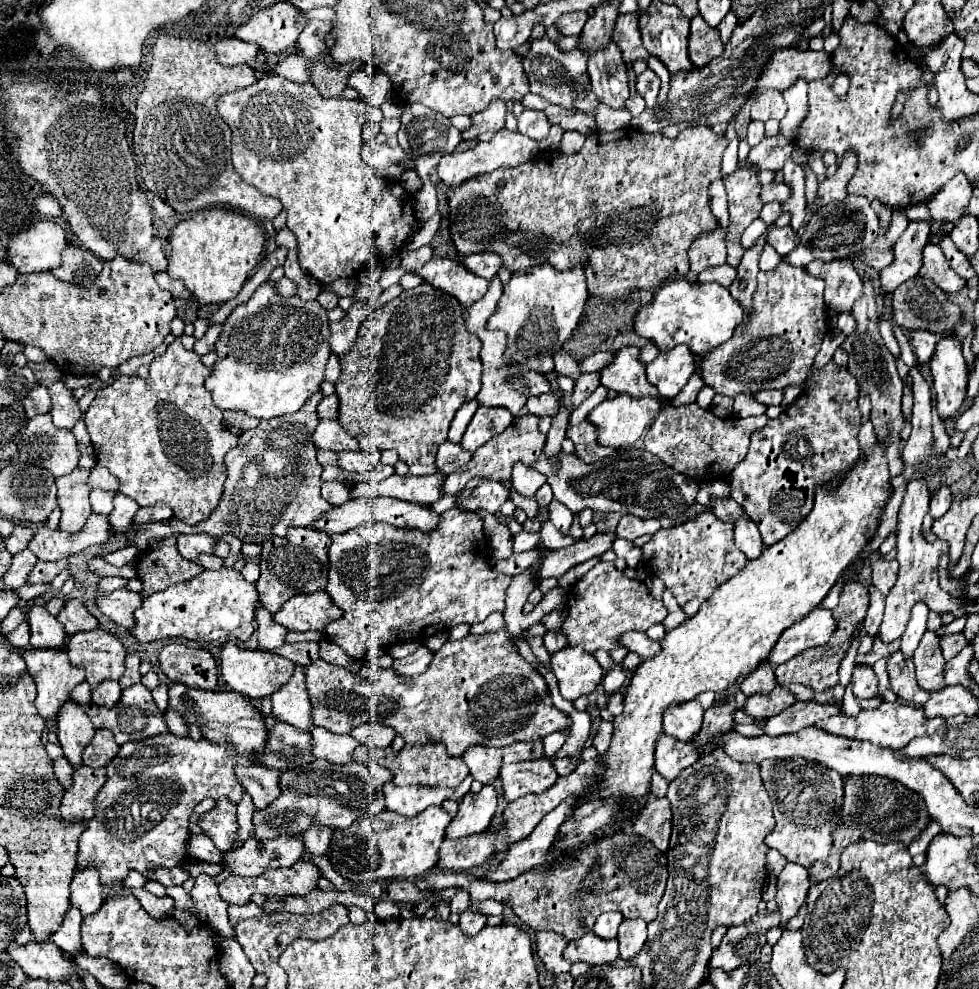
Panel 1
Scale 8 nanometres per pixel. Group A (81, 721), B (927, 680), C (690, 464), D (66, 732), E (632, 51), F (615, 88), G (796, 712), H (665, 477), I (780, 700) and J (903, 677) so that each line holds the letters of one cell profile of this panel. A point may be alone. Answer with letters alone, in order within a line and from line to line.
A D
B
C
E
F
G
H
I
J

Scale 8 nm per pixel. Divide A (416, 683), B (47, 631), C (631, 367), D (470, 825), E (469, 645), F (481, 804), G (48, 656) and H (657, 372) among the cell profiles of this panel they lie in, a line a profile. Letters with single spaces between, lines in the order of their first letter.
A E
B
C
D F
G
H

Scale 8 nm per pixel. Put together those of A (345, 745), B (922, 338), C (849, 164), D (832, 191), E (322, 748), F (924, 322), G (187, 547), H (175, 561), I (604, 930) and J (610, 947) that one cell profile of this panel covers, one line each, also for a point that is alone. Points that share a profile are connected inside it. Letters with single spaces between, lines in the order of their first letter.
A E
B
C D
F
G
H
I
J

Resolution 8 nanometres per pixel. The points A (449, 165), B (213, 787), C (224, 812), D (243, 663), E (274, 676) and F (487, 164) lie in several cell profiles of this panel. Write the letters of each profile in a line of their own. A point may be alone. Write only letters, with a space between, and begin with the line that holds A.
A F
B
C
D E

